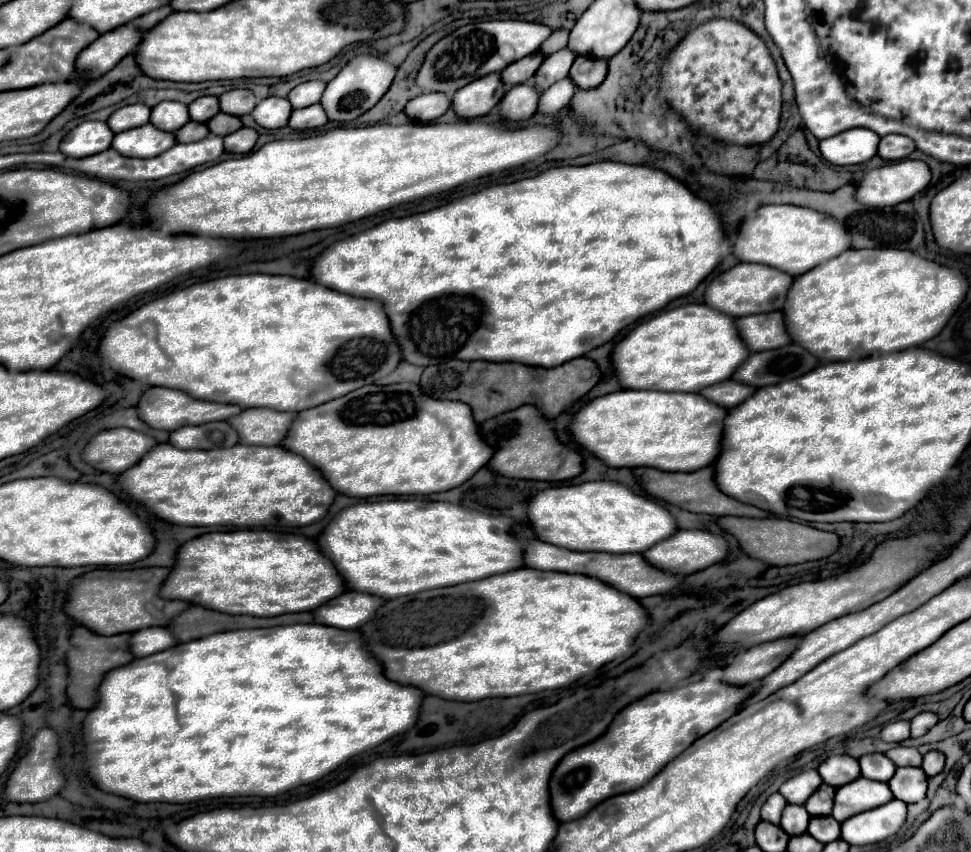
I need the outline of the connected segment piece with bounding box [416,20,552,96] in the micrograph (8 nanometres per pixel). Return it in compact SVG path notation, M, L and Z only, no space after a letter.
M492 20L492 22L478 22L478 24L468 24L440 42L436 42L420 68L420 74L416 76L416 86L422 88L424 94L428 92L444 92L452 96L456 90L462 86L492 74L492 72L502 72L508 64L530 56L532 52L540 50L542 42L552 34L552 30L544 24L534 24L534 22L520 22L520 20Z

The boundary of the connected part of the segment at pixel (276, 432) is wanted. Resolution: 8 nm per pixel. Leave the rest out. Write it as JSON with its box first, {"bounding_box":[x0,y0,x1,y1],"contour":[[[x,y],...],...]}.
{"bounding_box":[226,408,294,446],"contour":[[[248,408],[248,410],[242,410],[236,416],[230,416],[226,422],[232,424],[232,428],[236,428],[238,436],[240,436],[238,444],[248,444],[248,446],[276,446],[286,436],[292,420],[294,420],[292,412],[278,412],[278,410],[270,410],[270,408]]]}

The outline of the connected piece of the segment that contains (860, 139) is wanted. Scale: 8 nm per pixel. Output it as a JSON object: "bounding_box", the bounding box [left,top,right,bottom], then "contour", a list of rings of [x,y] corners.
{"bounding_box":[820,128,880,166],"contour":[[[852,128],[832,138],[820,140],[820,152],[822,158],[834,166],[862,164],[876,156],[878,142],[880,136],[876,136],[876,132],[870,132],[868,128]]]}

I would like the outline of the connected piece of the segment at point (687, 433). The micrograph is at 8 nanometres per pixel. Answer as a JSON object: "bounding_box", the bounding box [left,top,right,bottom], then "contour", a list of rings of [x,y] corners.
{"bounding_box":[568,390,726,472],"contour":[[[620,390],[590,400],[568,426],[574,442],[612,468],[650,466],[664,472],[694,472],[710,466],[720,450],[726,410],[700,394]]]}

